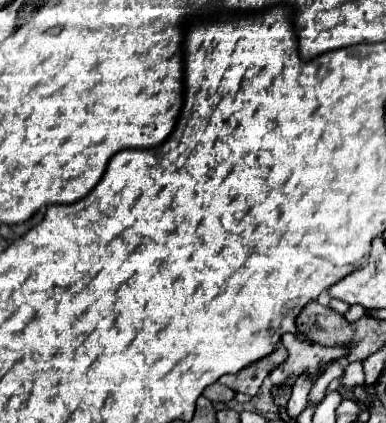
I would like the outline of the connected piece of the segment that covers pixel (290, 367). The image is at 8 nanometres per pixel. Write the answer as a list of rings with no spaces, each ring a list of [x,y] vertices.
[[[284,334],[280,344],[288,350],[288,358],[280,368],[276,366],[272,370],[272,374],[270,374],[272,384],[284,384],[290,374],[298,376],[302,372],[308,372],[308,374],[316,376],[320,362],[330,364],[332,360],[346,356],[344,348],[324,348],[324,346],[318,346],[312,342],[302,342],[294,334]]]

